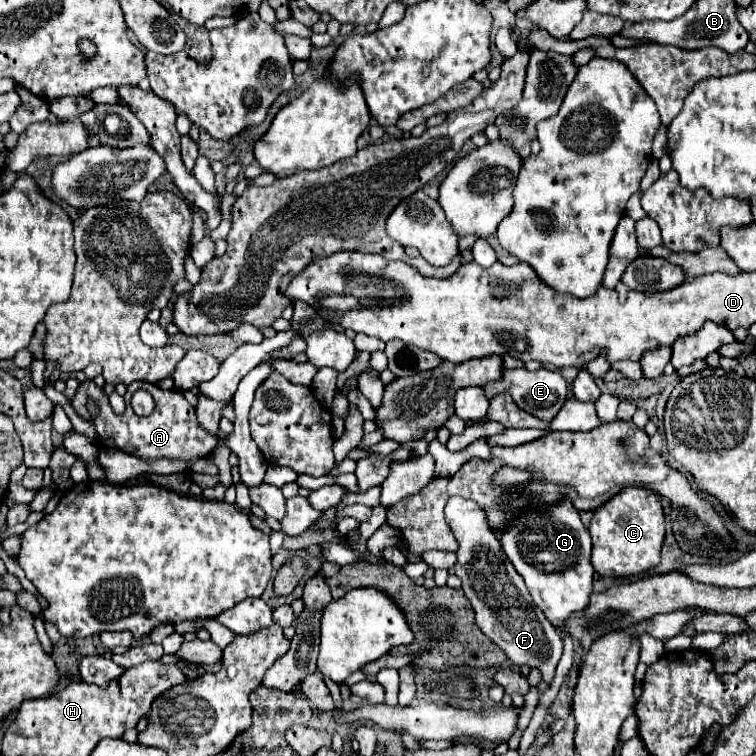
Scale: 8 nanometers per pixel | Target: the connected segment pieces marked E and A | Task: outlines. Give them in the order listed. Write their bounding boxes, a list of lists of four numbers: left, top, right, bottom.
[[483,369,567,421],[71,379,217,461]]

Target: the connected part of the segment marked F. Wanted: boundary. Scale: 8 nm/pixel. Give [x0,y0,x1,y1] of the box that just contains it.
[445,497,563,683]

